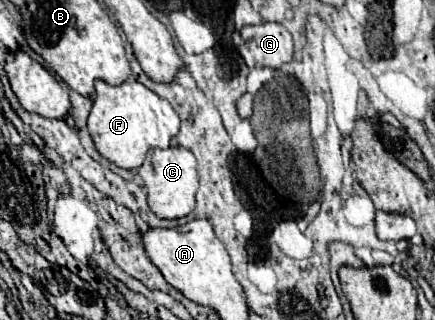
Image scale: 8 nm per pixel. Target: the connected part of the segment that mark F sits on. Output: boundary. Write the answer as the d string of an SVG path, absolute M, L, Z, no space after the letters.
M96 80L96 96L88 116L88 132L98 152L112 164L134 170L140 168L150 148L168 148L170 140L180 130L180 118L176 110L136 80L126 80L118 86L110 86L104 80Z

